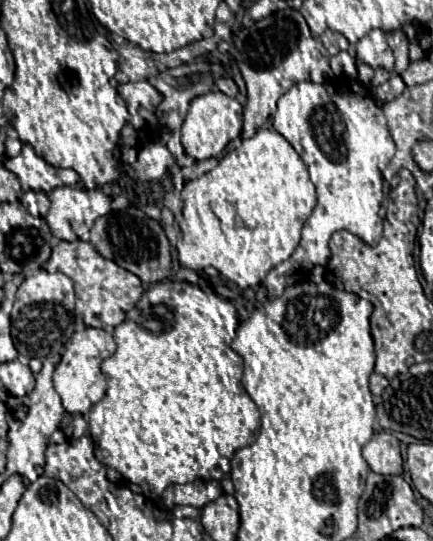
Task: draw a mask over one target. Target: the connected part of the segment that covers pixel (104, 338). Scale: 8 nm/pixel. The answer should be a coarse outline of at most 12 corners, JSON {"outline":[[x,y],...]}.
{"outline":[[104,329],[66,343],[54,369],[64,409],[90,413],[106,393],[100,363],[116,351]]}

